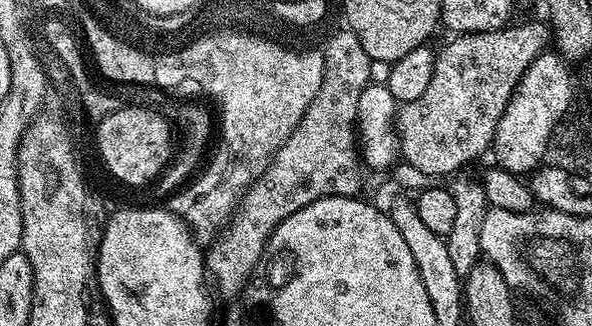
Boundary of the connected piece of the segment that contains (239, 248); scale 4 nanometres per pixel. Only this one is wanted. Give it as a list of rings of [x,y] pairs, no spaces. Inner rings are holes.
[[[336,31],[322,49],[323,81],[321,90],[317,90],[317,98],[309,102],[303,120],[291,131],[287,141],[279,147],[279,151],[271,160],[271,165],[251,183],[250,188],[244,191],[237,205],[237,218],[232,219],[226,229],[214,237],[215,245],[206,249],[205,264],[215,264],[215,256],[219,256],[219,264],[239,264],[239,268],[243,268],[243,272],[239,272],[239,284],[235,284],[235,288],[241,292],[248,287],[249,281],[255,275],[267,239],[271,237],[278,224],[289,218],[289,214],[297,214],[297,210],[326,196],[358,197],[362,193],[359,191],[363,188],[364,169],[361,167],[361,157],[357,151],[357,132],[353,125],[358,118],[357,104],[361,92],[371,83],[371,59],[369,54],[365,54],[365,46],[361,46],[361,42],[351,31],[342,31],[339,33]]]

